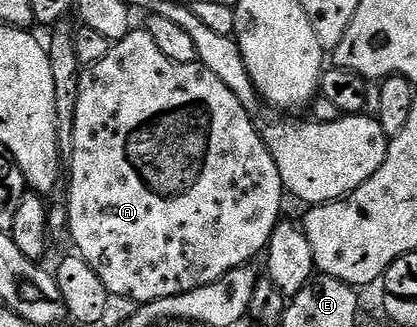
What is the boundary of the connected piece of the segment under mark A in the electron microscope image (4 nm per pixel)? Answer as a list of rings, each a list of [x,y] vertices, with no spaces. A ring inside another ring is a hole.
[[[147,29],[132,30],[125,39],[109,46],[106,57],[102,57],[102,61],[98,61],[93,67],[83,68],[78,89],[78,109],[74,117],[74,145],[70,162],[72,162],[72,184],[69,185],[68,196],[66,196],[68,204],[67,234],[72,235],[72,243],[77,247],[73,248],[78,252],[80,258],[88,262],[90,269],[94,269],[94,273],[98,273],[98,277],[102,277],[102,285],[106,285],[109,295],[130,297],[138,305],[158,301],[162,297],[178,297],[178,293],[190,293],[190,289],[202,289],[204,285],[218,281],[218,277],[230,273],[230,269],[249,266],[253,261],[256,261],[252,259],[258,258],[259,255],[261,258],[262,253],[267,252],[268,242],[272,240],[274,229],[282,221],[280,210],[284,207],[284,199],[286,200],[284,182],[278,173],[278,165],[274,161],[274,157],[268,151],[268,146],[264,144],[264,138],[260,136],[257,120],[246,113],[242,101],[238,101],[238,97],[234,97],[234,93],[230,93],[230,89],[226,89],[224,82],[218,81],[218,77],[214,77],[214,73],[210,73],[210,69],[206,69],[200,62],[175,63],[170,61],[170,57],[166,57],[166,53],[162,53],[162,49],[158,49],[158,45],[154,45],[154,37],[150,37]]]

